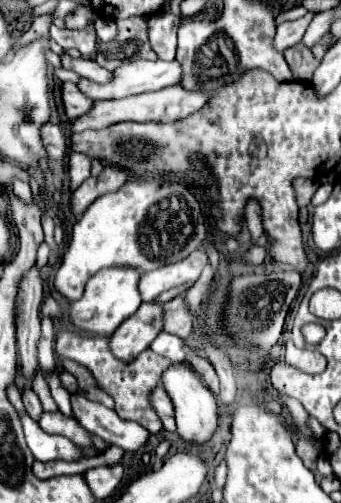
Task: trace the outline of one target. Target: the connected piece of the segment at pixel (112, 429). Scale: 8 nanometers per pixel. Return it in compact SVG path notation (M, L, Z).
M72 395L72 409L78 423L86 431L122 447L124 451L140 451L150 439L150 433L142 425L134 421L122 421L112 409L92 403L84 395Z

